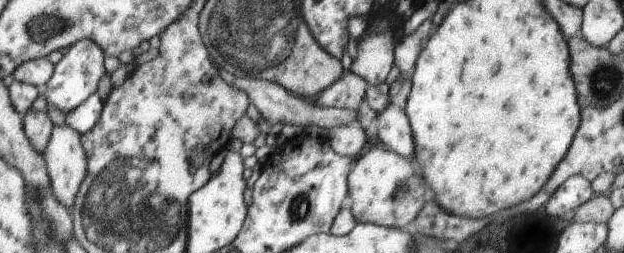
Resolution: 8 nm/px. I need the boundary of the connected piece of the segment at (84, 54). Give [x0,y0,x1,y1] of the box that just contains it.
[45,39,105,115]

